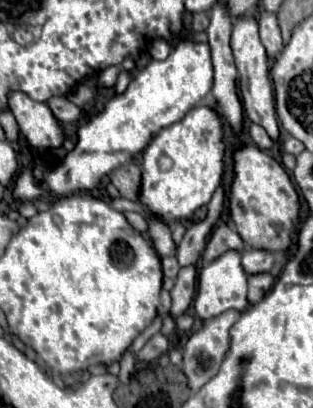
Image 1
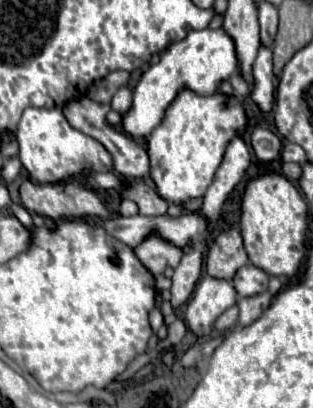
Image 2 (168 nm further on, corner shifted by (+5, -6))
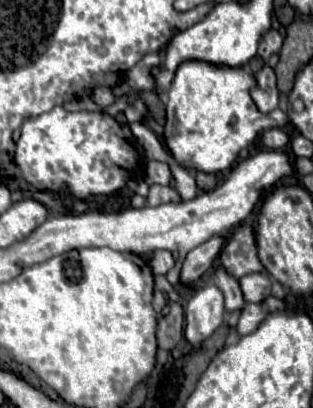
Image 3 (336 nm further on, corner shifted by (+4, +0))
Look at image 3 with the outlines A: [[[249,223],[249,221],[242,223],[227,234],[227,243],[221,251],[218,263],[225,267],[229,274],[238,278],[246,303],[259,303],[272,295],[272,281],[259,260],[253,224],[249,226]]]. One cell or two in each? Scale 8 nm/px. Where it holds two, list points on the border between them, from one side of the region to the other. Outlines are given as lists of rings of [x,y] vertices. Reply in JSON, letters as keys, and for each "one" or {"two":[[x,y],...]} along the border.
{"A":{"two":[[265,273],[247,273],[238,279]]}}

